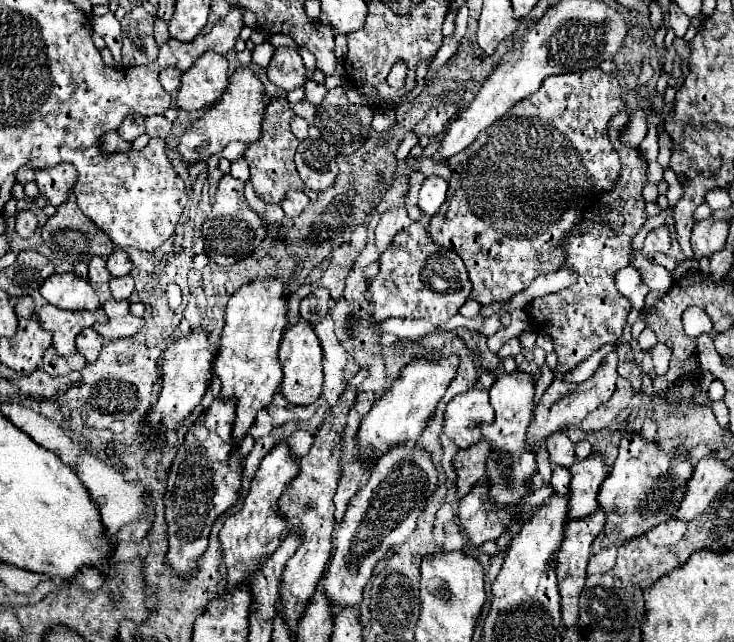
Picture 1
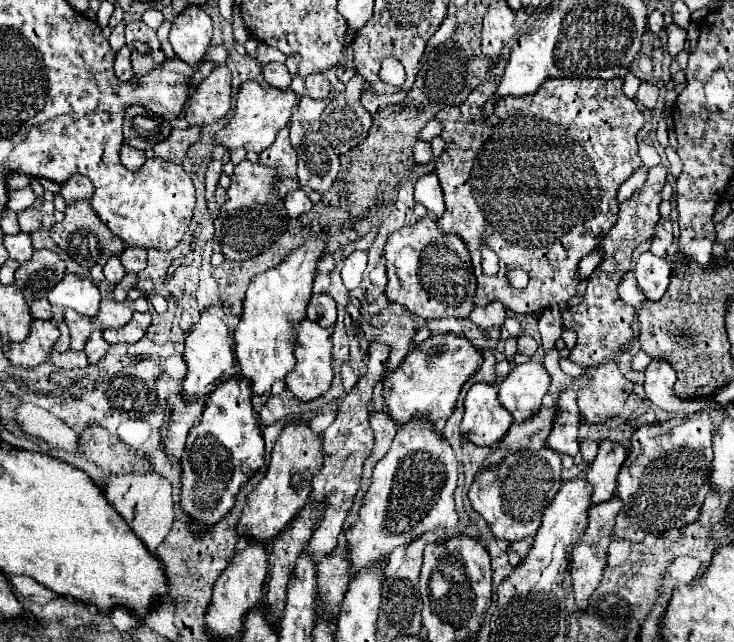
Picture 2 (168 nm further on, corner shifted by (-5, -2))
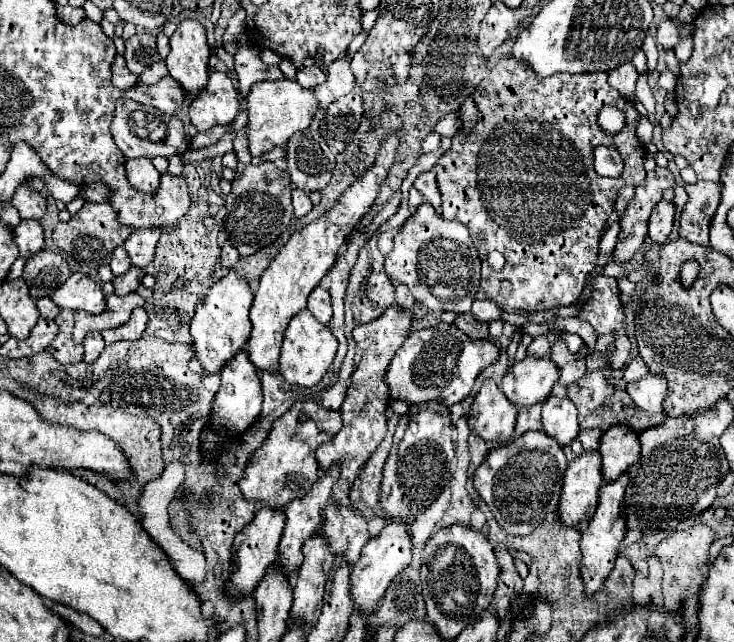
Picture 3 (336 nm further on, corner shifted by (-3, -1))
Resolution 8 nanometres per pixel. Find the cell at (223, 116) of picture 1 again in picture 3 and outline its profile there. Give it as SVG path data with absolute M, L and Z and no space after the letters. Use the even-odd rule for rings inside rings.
M279 79L279 81L261 81L255 83L247 95L247 141L249 141L249 153L253 157L263 155L265 151L271 151L275 145L285 145L287 139L311 123L311 115L317 109L317 97L313 89L299 87L297 81Z

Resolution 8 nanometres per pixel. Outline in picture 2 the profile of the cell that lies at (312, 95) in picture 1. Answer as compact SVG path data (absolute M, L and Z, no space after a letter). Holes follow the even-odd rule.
M325 72L309 74L309 76L305 78L305 88L307 88L307 94L309 94L311 98L325 98L325 96L329 94L329 90L331 90Z

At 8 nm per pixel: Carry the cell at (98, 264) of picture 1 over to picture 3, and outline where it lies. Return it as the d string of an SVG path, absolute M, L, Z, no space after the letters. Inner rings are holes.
M117 247L117 249L113 251L113 257L111 257L109 267L111 267L111 271L113 271L115 277L123 275L123 273L131 267L131 263L129 263L129 259L127 259L127 251L125 251L123 247Z

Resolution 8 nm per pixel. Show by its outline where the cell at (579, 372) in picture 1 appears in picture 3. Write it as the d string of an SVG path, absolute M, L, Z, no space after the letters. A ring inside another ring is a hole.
M549 397L543 403L543 415L541 415L543 431L555 439L561 447L571 445L579 435L579 423L577 423L577 411L571 399L563 397Z

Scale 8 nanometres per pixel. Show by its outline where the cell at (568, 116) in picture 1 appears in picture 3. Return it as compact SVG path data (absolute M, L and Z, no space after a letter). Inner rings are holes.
M509 55L509 63L497 61L475 93L459 105L457 113L461 119L461 129L453 137L451 149L437 161L435 173L443 197L443 219L467 225L483 261L481 285L475 299L493 299L503 309L523 313L537 313L555 305L571 305L581 295L585 277L595 269L599 239L607 227L619 189L623 185L639 185L645 179L645 149L635 135L641 113L629 99L609 85L607 72L551 75L547 79L539 79L531 75L523 63L513 59L513 55ZM605 105L625 111L623 131L607 135L601 129L597 117ZM597 145L611 145L619 151L625 163L621 177L609 179L597 175L593 169L593 151ZM493 249L505 257L505 267L499 273L493 273L487 265L487 255ZM503 279L513 283L513 291L507 297L499 293L499 283Z

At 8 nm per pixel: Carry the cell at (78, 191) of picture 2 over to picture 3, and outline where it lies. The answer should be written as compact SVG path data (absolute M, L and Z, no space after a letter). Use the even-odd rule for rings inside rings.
M91 183L91 185L83 187L83 197L85 197L85 201L103 203L109 199L109 189L103 183Z

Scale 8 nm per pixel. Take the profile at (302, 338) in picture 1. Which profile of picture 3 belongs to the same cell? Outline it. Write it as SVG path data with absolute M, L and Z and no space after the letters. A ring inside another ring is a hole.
M305 309L305 311L297 313L289 321L289 327L285 331L285 339L283 339L283 345L281 345L279 371L285 377L285 381L291 383L291 385L297 385L297 387L315 387L323 379L327 369L331 367L331 363L335 359L335 353L337 353L337 339L335 339L335 335L329 331L329 327L319 323Z

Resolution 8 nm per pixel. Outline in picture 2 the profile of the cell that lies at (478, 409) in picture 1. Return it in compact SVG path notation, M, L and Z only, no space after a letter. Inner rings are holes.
M477 382L465 396L465 414L461 422L461 436L477 446L493 446L505 438L513 418L497 400L497 388Z

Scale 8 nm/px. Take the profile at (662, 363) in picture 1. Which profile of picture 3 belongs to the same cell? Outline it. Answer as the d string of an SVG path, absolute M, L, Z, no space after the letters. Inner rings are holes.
M637 355L627 363L623 379L625 379L625 381L637 381L637 379L641 379L641 377L647 375L647 373L649 373L647 365L644 363L643 359Z

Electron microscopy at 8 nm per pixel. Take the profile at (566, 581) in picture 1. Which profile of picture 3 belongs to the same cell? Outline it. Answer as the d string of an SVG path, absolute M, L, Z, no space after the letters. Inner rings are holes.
M621 475L619 479L615 479L611 483L605 483L601 487L597 511L595 511L593 519L589 521L587 529L581 535L581 555L583 555L583 559L581 559L581 579L583 579L583 585L585 585L585 593L587 595L597 593L603 587L607 575L613 569L613 563L615 563L615 557L617 557L617 545L619 545L619 541L625 535L623 493L625 493L627 483L629 483L627 475Z

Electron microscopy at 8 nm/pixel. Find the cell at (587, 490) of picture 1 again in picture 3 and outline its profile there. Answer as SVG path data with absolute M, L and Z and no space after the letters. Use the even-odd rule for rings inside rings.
M625 425L607 429L601 437L599 453L603 459L601 473L605 481L615 481L627 471L631 463L635 463L635 459L639 459L637 433L633 433Z

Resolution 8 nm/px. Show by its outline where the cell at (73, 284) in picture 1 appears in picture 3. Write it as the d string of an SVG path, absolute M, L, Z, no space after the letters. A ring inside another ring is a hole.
M73 273L61 287L55 289L51 299L61 309L83 309L93 315L99 315L105 309L101 287L83 273Z

